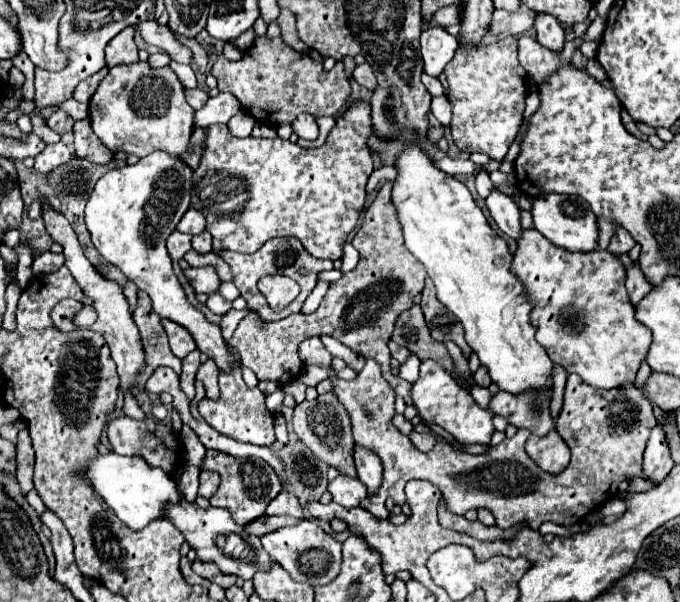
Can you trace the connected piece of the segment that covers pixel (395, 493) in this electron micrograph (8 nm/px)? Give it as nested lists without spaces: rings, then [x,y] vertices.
[[[366,359],[353,383],[331,375],[331,385],[333,395],[351,417],[355,443],[379,455],[383,463],[383,485],[377,495],[367,497],[361,503],[363,509],[379,519],[389,517],[385,507],[387,497],[393,497],[397,505],[403,505],[405,483],[409,479],[425,479],[441,489],[441,495],[453,513],[465,515],[469,509],[485,507],[495,515],[495,523],[501,529],[519,521],[527,521],[531,529],[537,529],[545,521],[559,525],[577,523],[585,513],[615,499],[621,481],[643,475],[643,451],[655,425],[653,405],[635,385],[597,389],[581,381],[579,375],[569,375],[557,431],[571,449],[571,463],[563,473],[551,475],[541,471],[539,465],[525,455],[525,429],[519,429],[515,437],[503,439],[483,455],[455,453],[447,443],[437,443],[429,453],[419,451],[411,439],[401,435],[391,423],[395,415],[395,395],[374,359]]]

